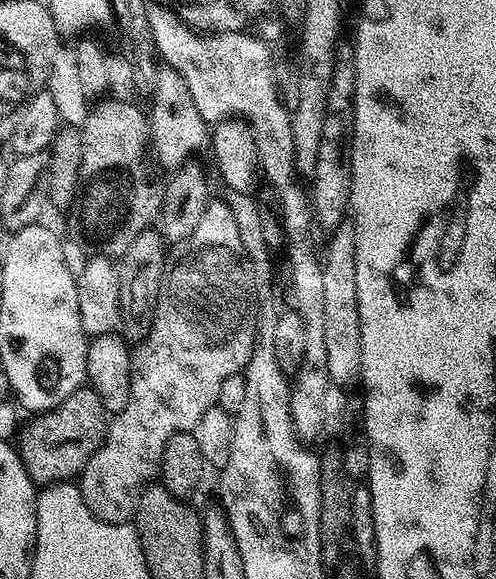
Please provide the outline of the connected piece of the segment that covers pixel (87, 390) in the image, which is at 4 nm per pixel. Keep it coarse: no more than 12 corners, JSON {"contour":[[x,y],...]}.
{"contour":[[90,387],[31,418],[18,452],[37,486],[79,478],[110,414]]}

